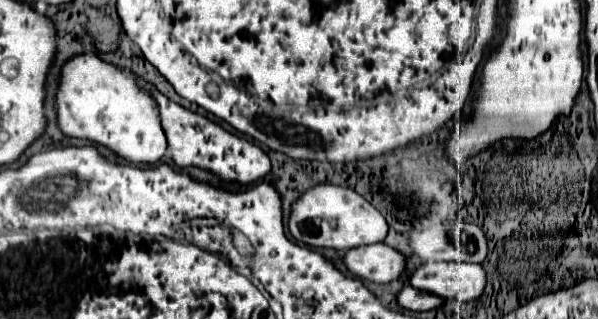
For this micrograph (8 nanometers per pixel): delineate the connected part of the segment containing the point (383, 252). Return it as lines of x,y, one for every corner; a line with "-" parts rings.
377,242
347,250
343,254
343,264
353,276
361,280
385,284
399,278
405,268
405,258
387,244

